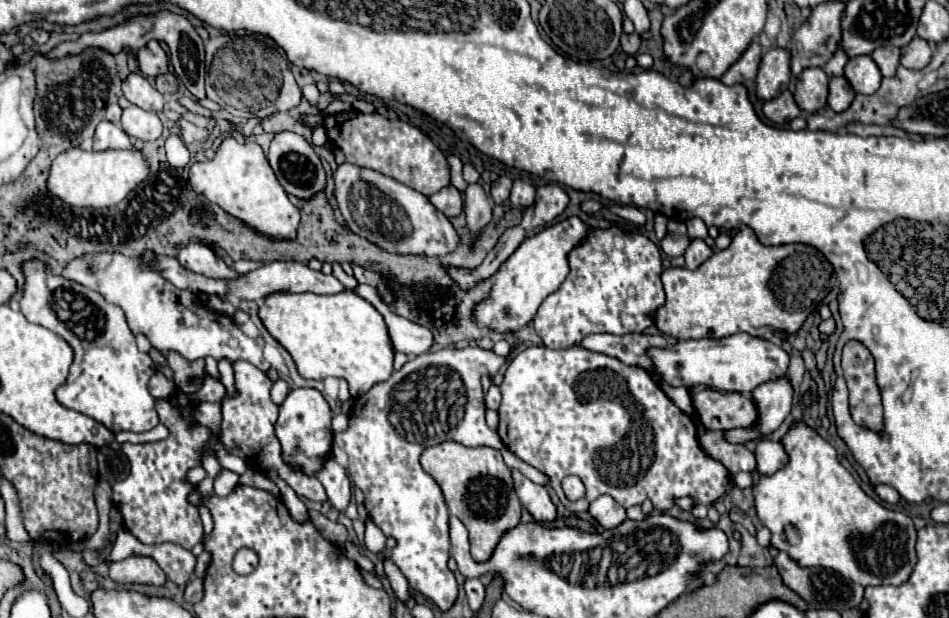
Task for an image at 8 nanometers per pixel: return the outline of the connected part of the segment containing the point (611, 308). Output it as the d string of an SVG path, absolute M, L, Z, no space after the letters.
M619 227L589 229L587 235L585 235L585 239L571 249L571 253L569 253L567 259L569 259L569 275L567 275L565 283L541 303L541 307L539 307L539 311L537 311L535 319L533 319L535 333L543 339L543 345L545 345L545 347L549 347L549 349L567 349L567 347L571 347L571 345L577 345L583 337L587 337L587 335L591 335L591 333L627 335L627 333L641 333L641 331L645 331L647 327L651 327L651 323L653 323L651 315L655 313L657 307L661 307L661 305L665 303L665 291L663 291L663 285L661 285L661 279L659 279L659 275L661 275L661 271L663 271L663 265L661 265L661 253L659 253L659 249L655 247L655 243L651 243L651 241L649 241L645 235L641 235L641 233L623 231L623 229L619 229Z

